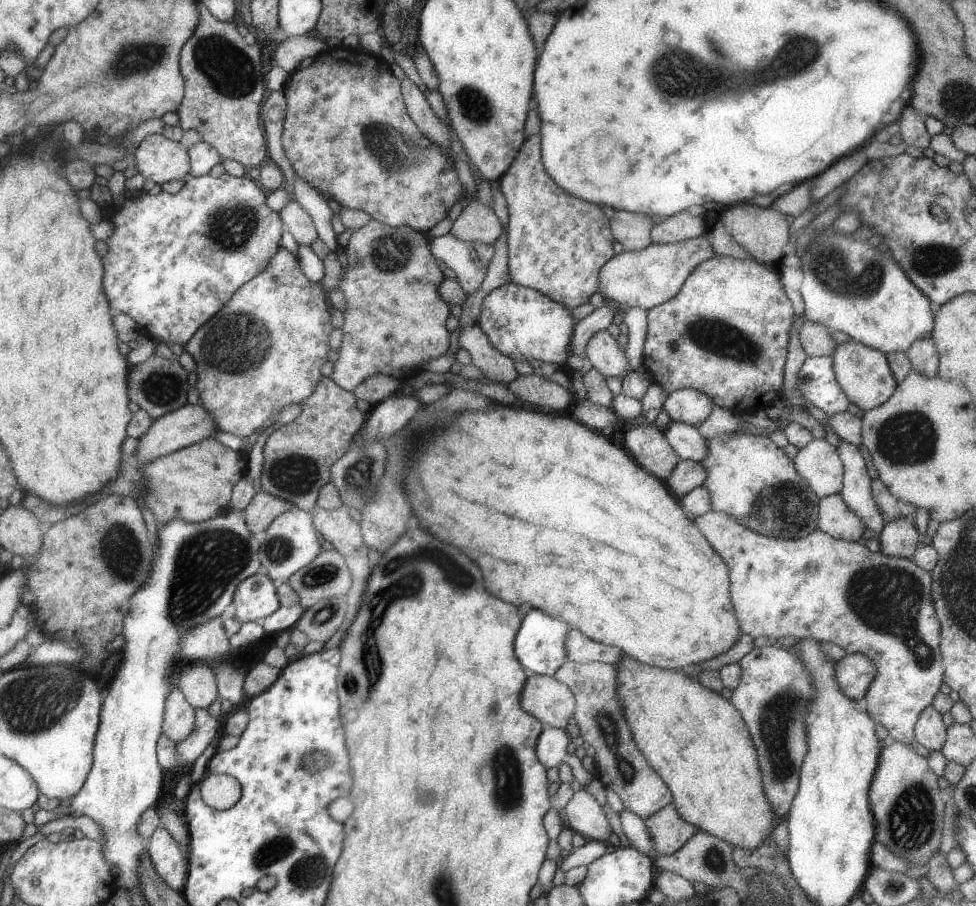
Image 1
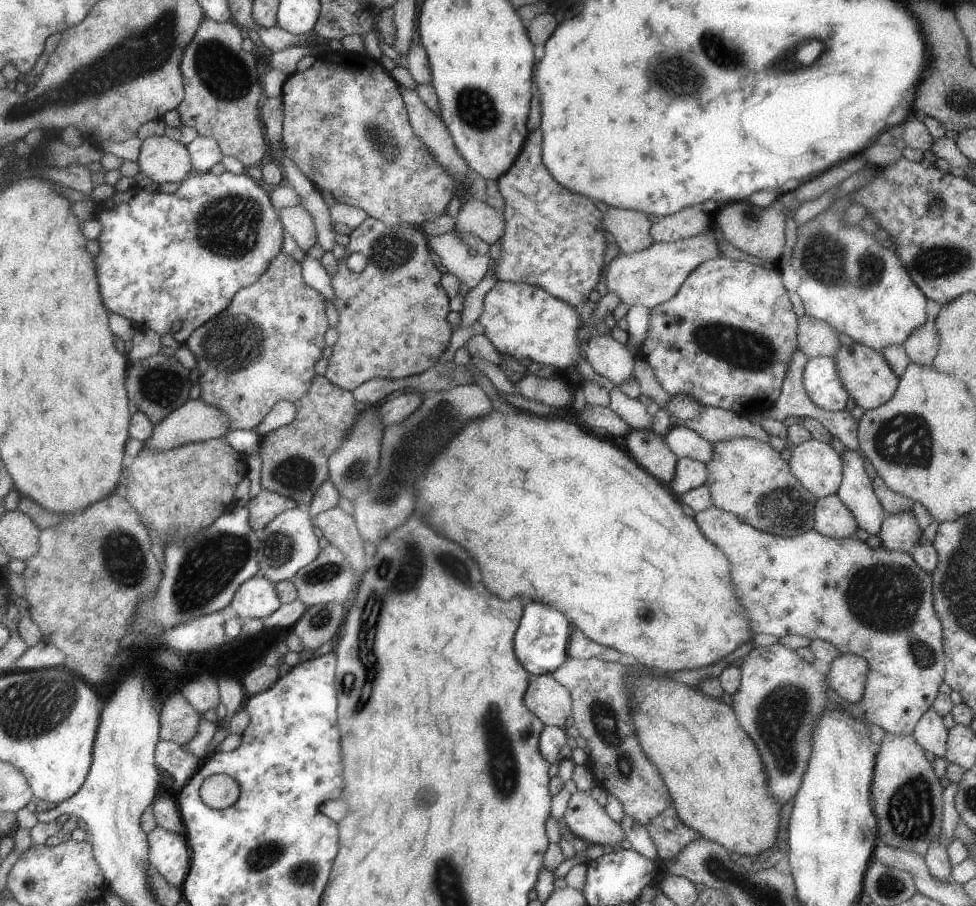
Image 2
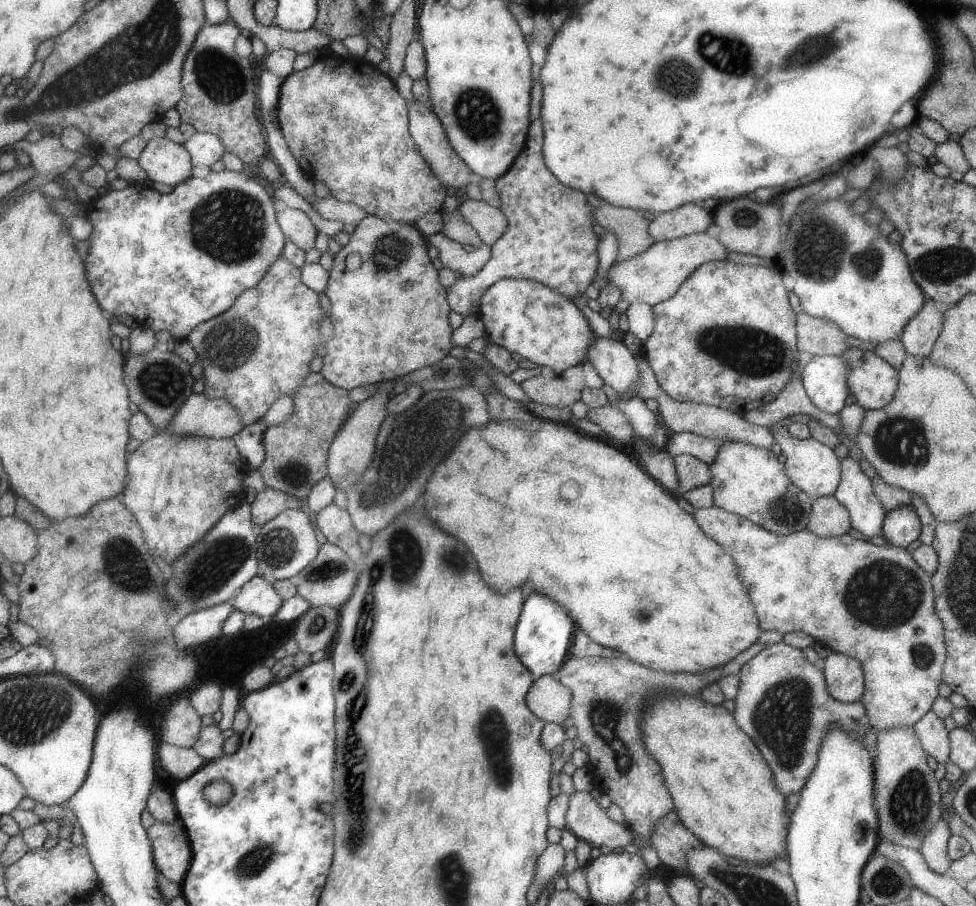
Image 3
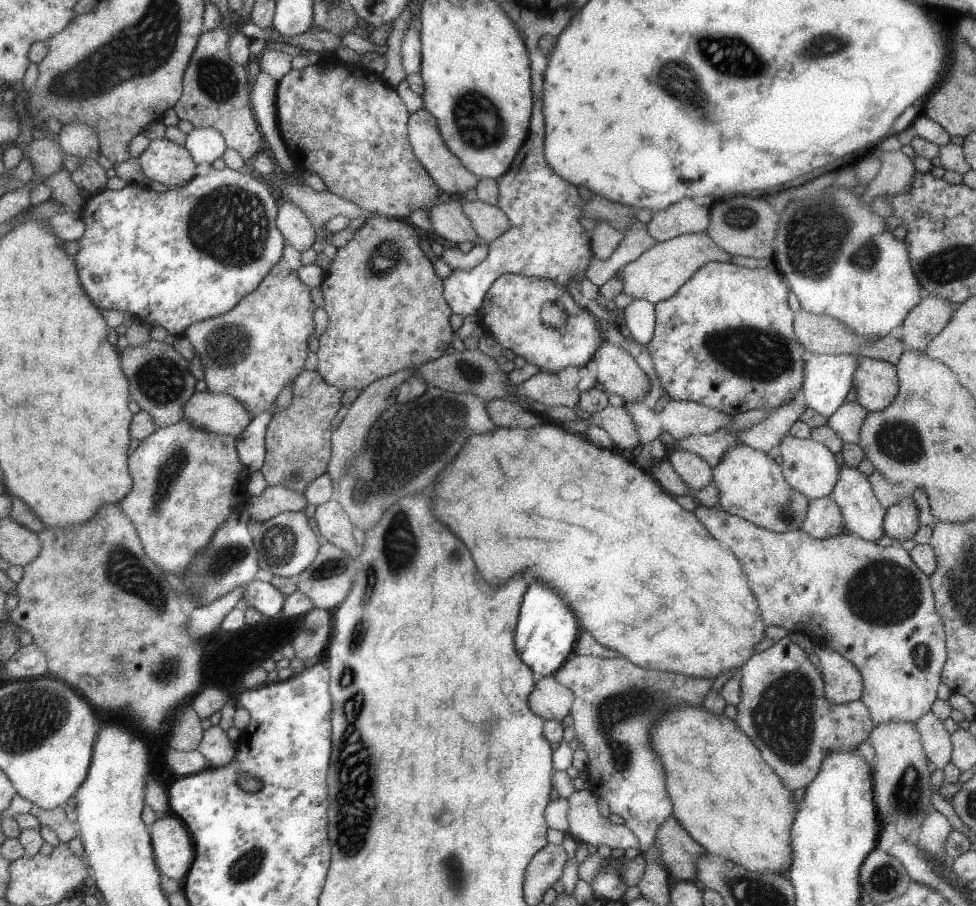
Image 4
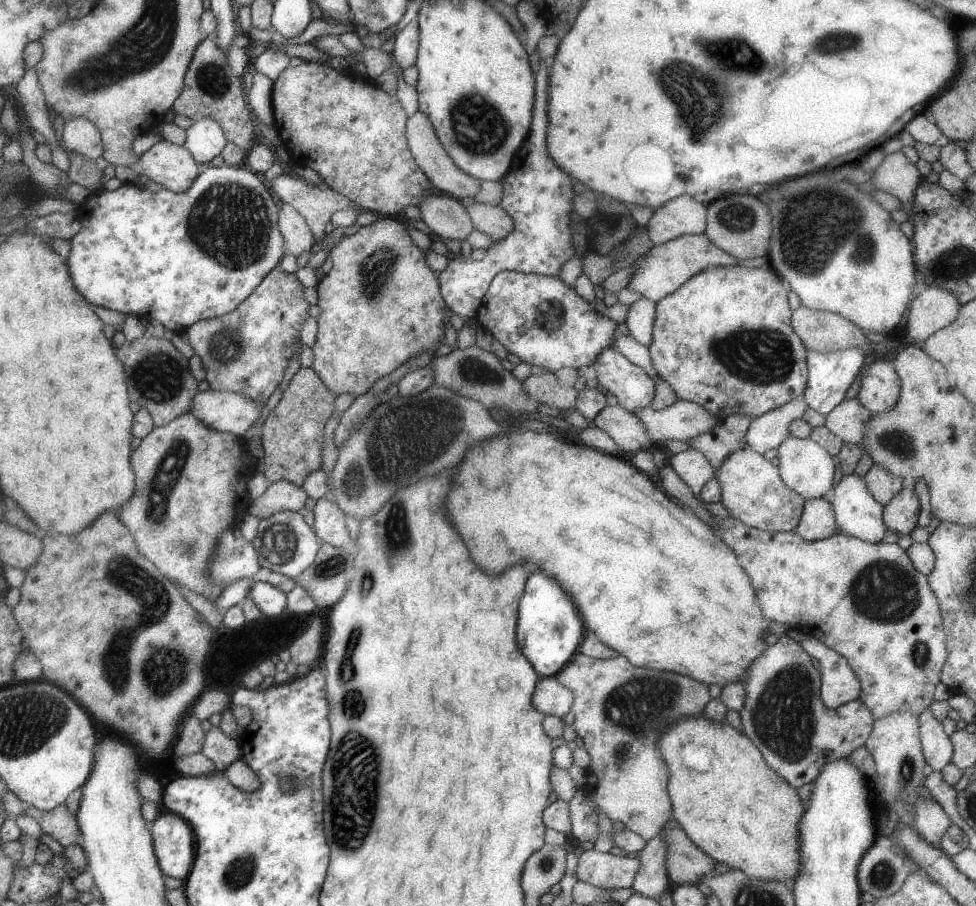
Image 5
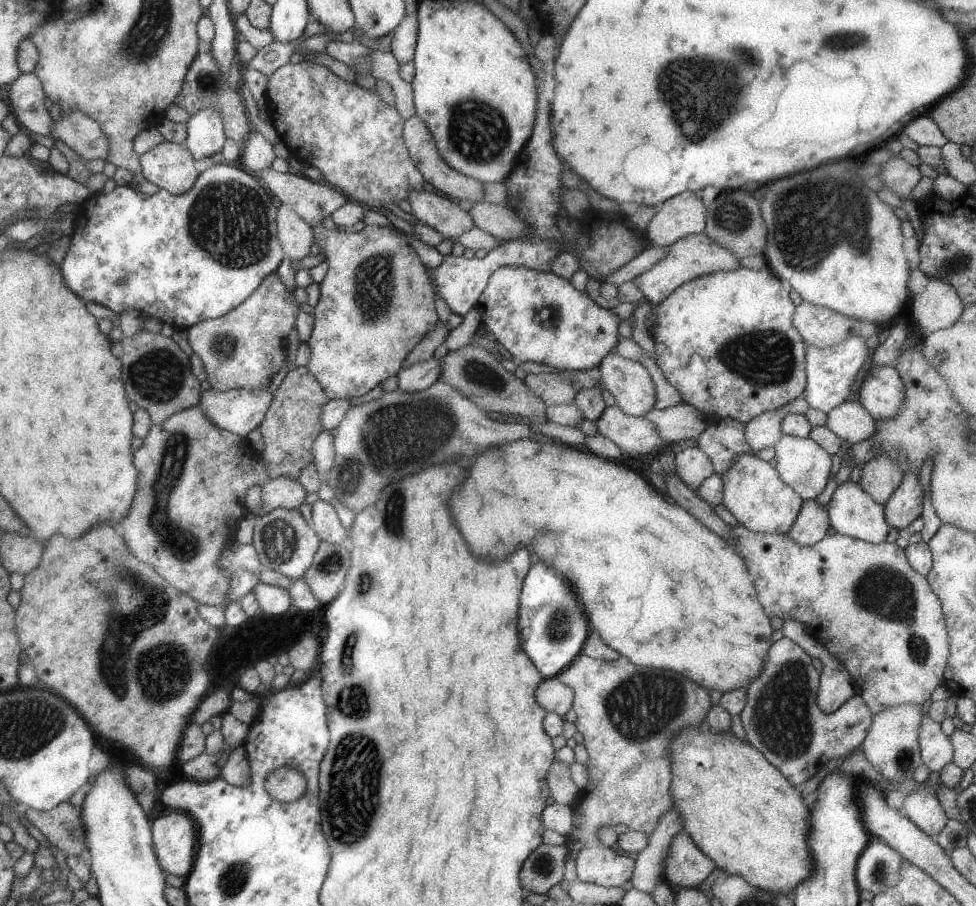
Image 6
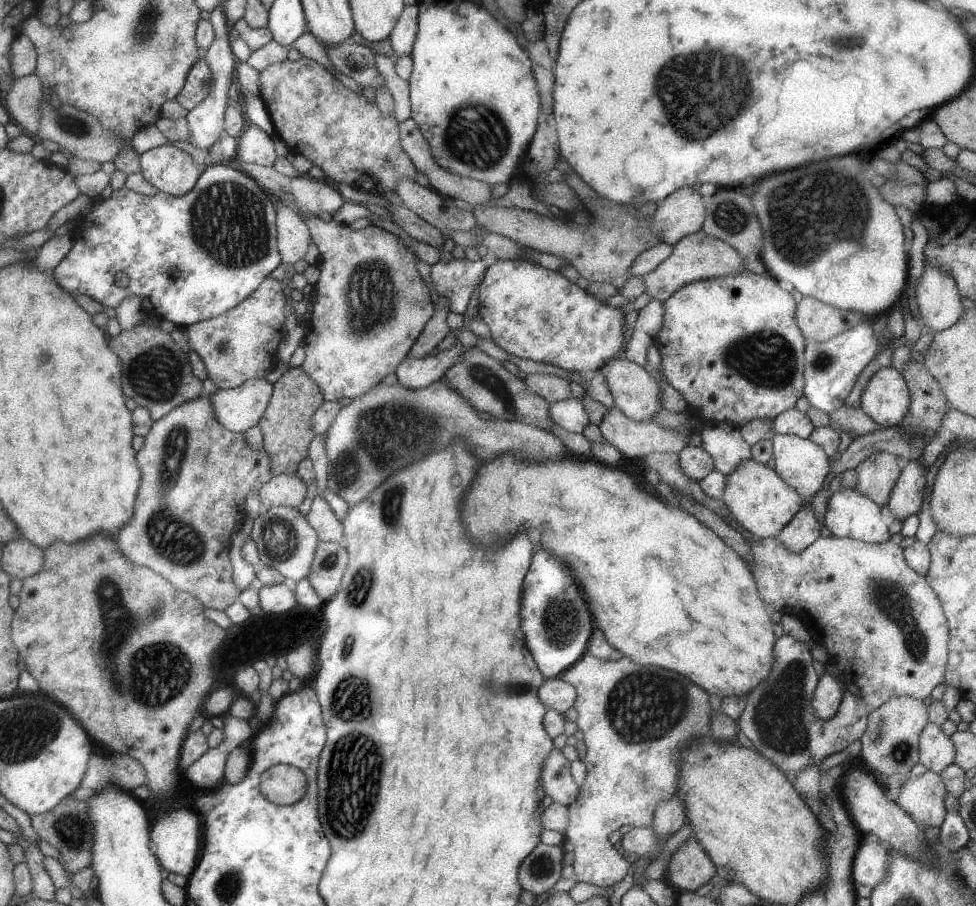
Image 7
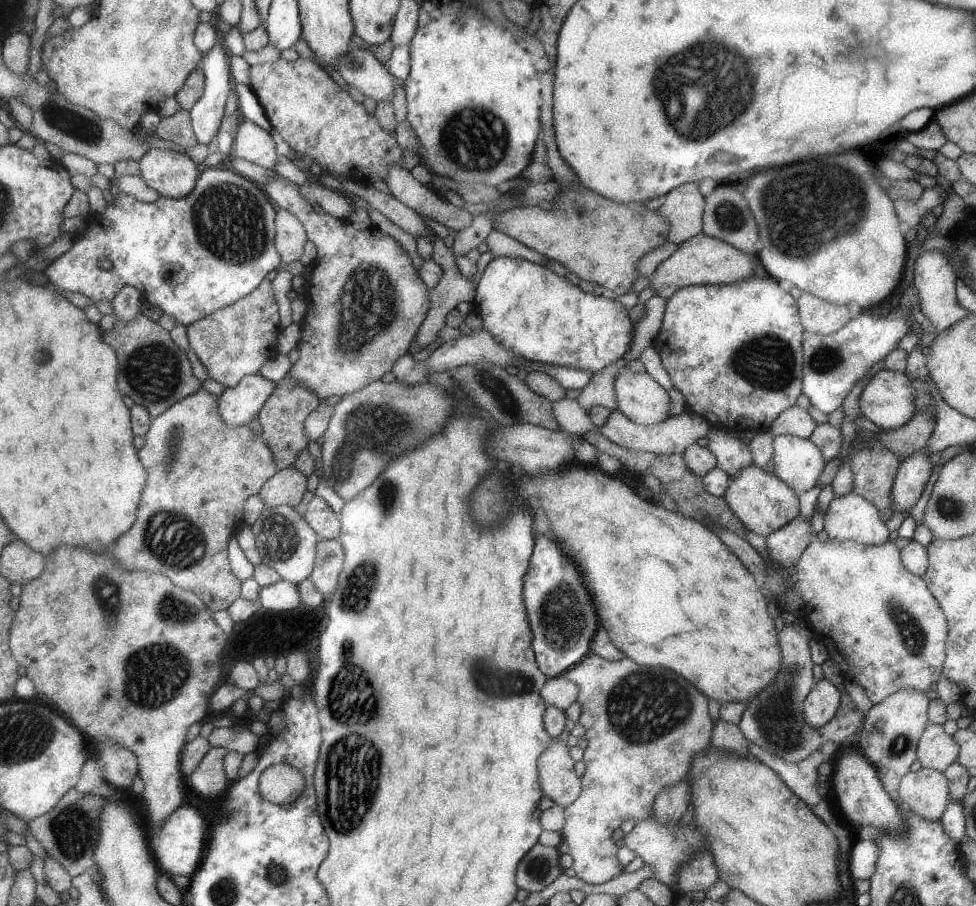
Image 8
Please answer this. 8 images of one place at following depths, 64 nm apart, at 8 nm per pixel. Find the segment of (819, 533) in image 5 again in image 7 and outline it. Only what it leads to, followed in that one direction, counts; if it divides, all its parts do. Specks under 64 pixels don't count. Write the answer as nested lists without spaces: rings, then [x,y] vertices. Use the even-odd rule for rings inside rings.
[[[802,505],[793,520],[785,525],[773,539],[784,544],[784,547],[791,552],[798,553],[817,540],[821,527],[811,507]]]

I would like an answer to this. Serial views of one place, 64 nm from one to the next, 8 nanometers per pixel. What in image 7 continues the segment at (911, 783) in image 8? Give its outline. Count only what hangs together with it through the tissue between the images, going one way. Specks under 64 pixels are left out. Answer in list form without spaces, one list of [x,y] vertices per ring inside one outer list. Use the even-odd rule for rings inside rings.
[[[925,771],[920,776],[908,776],[899,787],[896,805],[908,814],[916,825],[938,829],[946,815],[945,785],[939,773]]]

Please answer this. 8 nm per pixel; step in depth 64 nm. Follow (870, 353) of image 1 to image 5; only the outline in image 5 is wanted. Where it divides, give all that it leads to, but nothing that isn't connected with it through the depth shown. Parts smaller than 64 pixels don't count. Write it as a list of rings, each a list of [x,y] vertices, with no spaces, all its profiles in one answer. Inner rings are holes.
[[[875,359],[870,364],[864,364],[864,371],[860,374],[862,375],[859,380],[859,390],[855,398],[871,415],[885,413],[897,404],[901,392],[901,380],[891,360]]]

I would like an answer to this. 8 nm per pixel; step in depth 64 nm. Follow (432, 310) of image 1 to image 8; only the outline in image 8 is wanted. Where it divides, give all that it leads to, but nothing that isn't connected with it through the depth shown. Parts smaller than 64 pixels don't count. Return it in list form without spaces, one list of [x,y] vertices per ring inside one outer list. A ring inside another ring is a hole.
[[[278,174],[268,179],[263,186],[277,209],[285,209],[295,215],[317,251],[310,264],[313,271],[306,281],[307,290],[302,296],[306,313],[300,323],[301,337],[297,344],[299,359],[291,365],[284,377],[291,377],[300,385],[314,391],[321,402],[333,394],[341,397],[367,386],[370,382],[378,381],[399,357],[407,354],[411,340],[417,336],[430,310],[428,286],[421,282],[418,272],[413,274],[411,258],[401,244],[387,233],[374,226],[357,230],[347,220],[336,219],[327,213],[318,214],[300,197],[295,184],[287,182]]]

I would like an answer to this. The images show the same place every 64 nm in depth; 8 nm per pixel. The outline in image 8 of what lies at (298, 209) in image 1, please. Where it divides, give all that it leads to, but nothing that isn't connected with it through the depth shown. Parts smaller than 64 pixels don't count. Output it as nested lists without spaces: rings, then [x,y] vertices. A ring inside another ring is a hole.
[[[279,208],[275,213],[275,250],[281,255],[281,263],[298,260],[307,240],[304,226],[295,215]]]

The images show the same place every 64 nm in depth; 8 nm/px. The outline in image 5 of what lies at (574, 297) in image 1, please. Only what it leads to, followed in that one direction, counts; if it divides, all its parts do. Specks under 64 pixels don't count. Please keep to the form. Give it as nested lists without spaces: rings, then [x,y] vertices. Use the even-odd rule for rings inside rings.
[[[543,68],[536,72],[535,114],[530,126],[530,136],[522,142],[521,148],[514,154],[510,170],[499,179],[502,197],[498,205],[513,219],[513,230],[507,236],[491,241],[482,259],[464,261],[449,258],[446,268],[439,273],[438,281],[443,300],[447,303],[448,310],[461,318],[475,317],[481,304],[481,297],[486,293],[491,279],[499,271],[559,278],[557,274],[561,266],[576,256],[575,250],[571,247],[572,231],[569,229],[569,212],[574,211],[576,194],[572,189],[570,176],[553,162],[546,146],[548,122],[545,106],[547,106],[549,75]]]

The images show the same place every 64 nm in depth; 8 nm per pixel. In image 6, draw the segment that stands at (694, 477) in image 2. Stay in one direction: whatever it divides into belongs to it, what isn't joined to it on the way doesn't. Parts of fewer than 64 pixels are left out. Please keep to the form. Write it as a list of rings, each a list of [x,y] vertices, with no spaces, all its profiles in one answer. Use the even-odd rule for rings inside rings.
[[[685,448],[674,454],[674,472],[696,492],[699,485],[714,472],[709,457],[699,448]]]

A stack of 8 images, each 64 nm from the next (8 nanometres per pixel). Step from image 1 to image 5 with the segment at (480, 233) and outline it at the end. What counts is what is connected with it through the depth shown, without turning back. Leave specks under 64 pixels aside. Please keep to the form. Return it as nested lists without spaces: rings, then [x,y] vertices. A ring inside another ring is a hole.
[[[485,203],[469,205],[465,208],[475,231],[496,241],[507,236],[514,228],[513,219],[498,204],[491,206]]]

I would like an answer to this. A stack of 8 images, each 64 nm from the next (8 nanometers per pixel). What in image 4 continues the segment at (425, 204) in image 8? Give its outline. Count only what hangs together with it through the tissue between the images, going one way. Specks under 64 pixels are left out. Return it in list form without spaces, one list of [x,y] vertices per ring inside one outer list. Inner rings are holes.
[[[457,202],[436,203],[428,212],[432,232],[445,241],[455,243],[473,243],[476,233]]]

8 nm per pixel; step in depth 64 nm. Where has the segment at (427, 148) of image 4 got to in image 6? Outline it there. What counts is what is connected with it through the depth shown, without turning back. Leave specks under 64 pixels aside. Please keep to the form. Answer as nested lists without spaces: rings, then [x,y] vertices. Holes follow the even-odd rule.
[[[411,115],[404,120],[402,126],[402,137],[405,139],[406,149],[410,153],[410,158],[414,161],[414,165],[422,173],[426,182],[432,184],[434,190],[449,196],[452,201],[469,200],[472,204],[481,202],[482,196],[481,183],[474,178],[454,171],[438,153],[437,147],[434,145],[433,135],[427,130],[427,124],[418,119],[415,115]]]

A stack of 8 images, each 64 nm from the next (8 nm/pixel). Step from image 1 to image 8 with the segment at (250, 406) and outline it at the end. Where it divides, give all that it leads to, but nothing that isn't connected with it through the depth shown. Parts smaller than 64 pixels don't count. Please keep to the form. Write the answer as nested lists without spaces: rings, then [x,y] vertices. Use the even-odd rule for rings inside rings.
[[[266,278],[247,296],[186,326],[189,349],[205,366],[208,378],[224,388],[234,387],[245,376],[257,375],[261,364],[275,354],[277,336],[279,314],[271,281]]]

